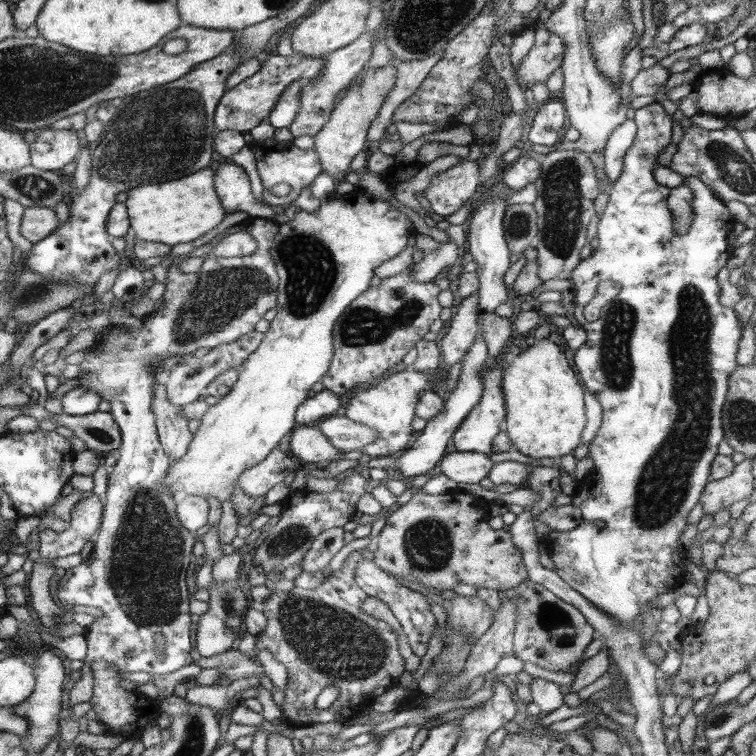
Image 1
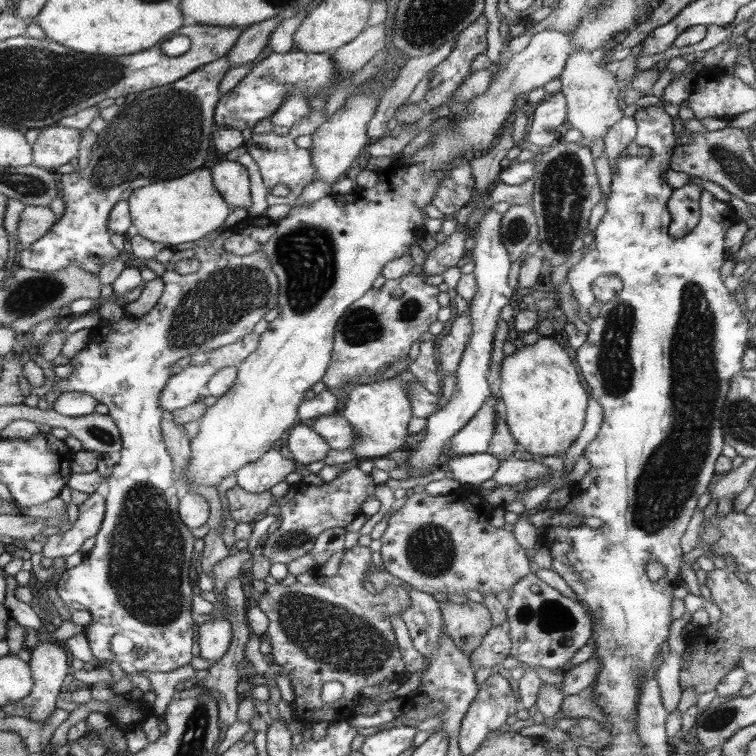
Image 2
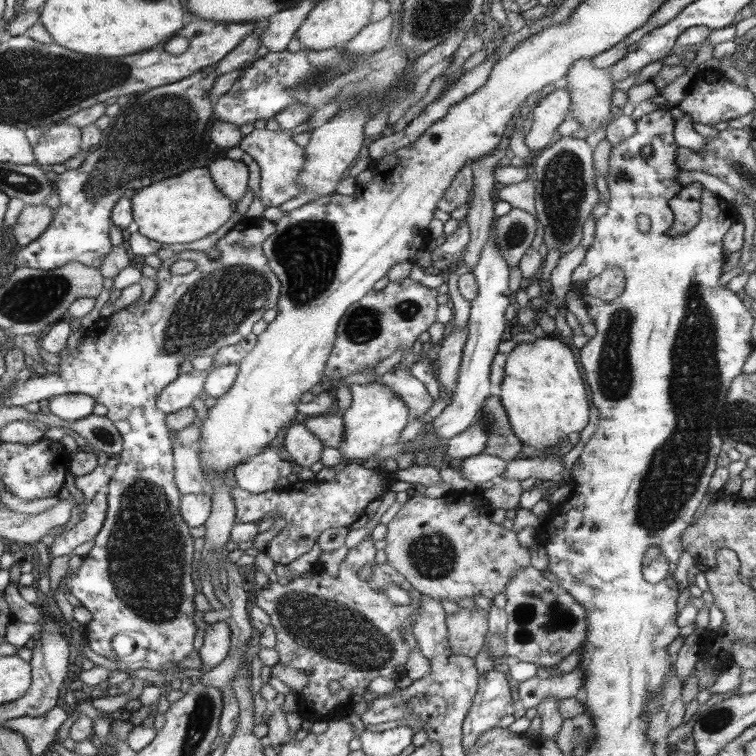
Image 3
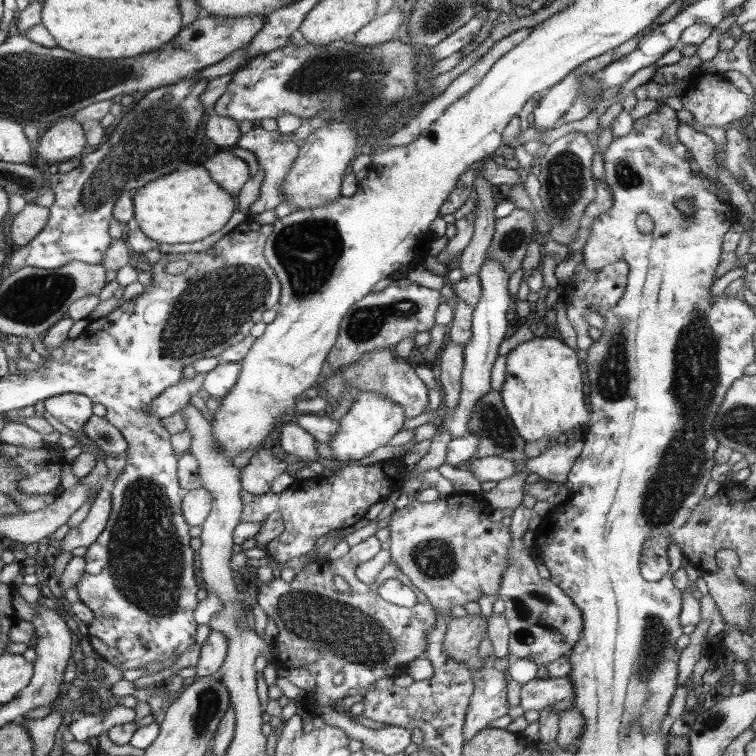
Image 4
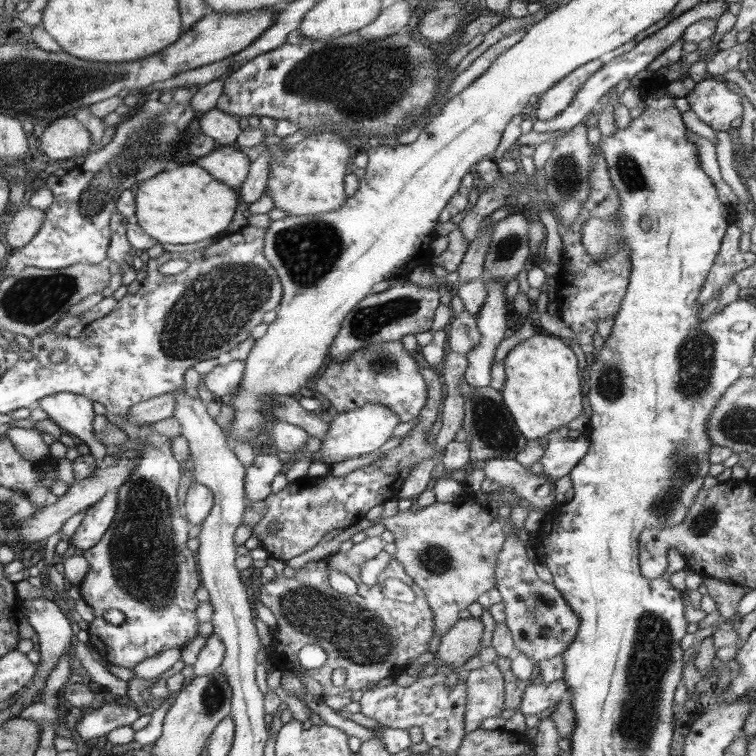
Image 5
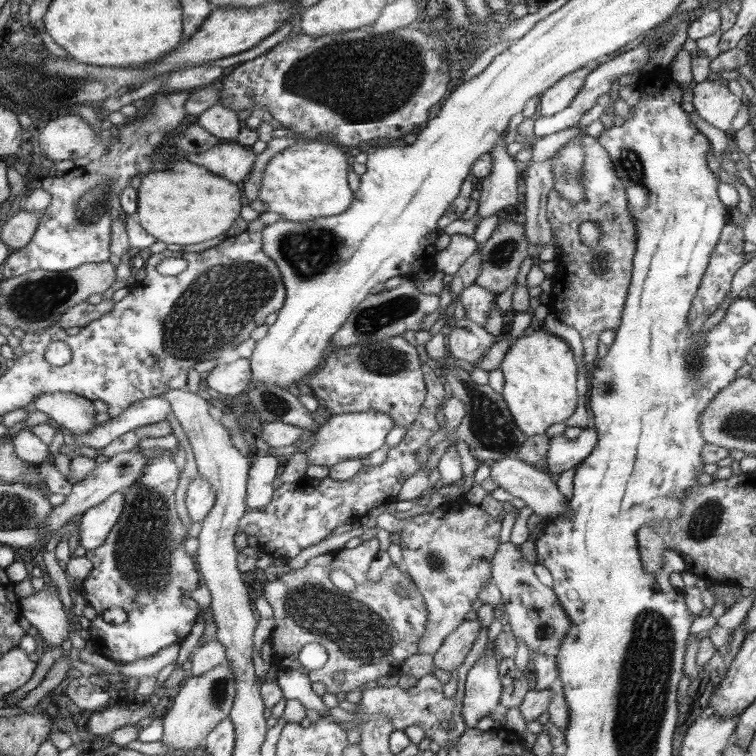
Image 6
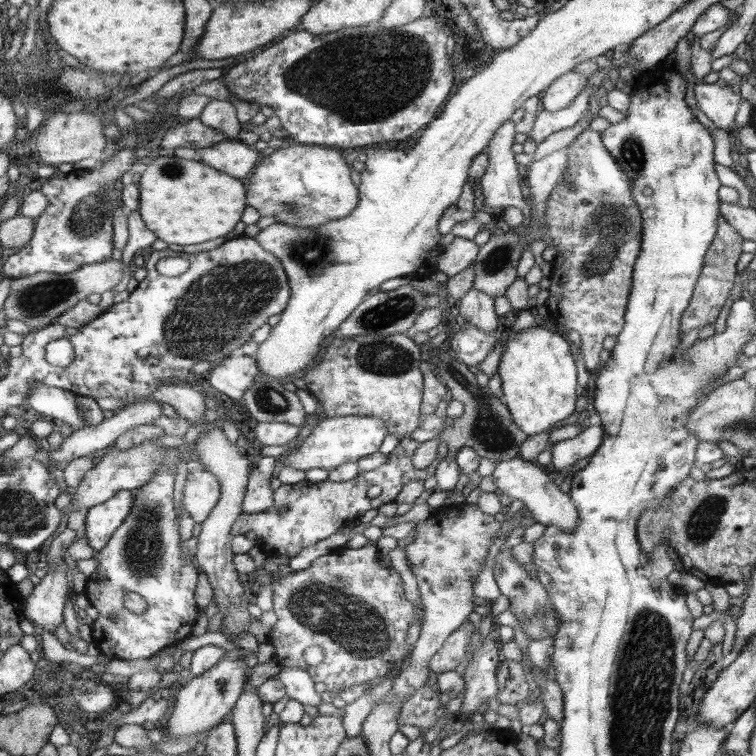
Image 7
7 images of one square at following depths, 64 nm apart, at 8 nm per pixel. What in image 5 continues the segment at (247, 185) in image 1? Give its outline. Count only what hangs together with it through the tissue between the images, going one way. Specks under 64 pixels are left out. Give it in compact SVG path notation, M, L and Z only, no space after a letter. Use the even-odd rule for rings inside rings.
M221 145L198 157L195 163L208 170L214 179L241 191L242 184L250 180L250 164L254 164L254 156L250 156L250 152L241 152L236 145Z

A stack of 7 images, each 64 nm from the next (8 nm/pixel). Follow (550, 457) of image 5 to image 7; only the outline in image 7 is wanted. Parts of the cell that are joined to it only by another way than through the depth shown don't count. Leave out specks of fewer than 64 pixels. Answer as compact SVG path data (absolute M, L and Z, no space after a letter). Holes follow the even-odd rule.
M602 426L585 428L575 438L556 442L552 446L552 462L549 469L560 470L574 465L580 459L590 457L601 446L604 439Z

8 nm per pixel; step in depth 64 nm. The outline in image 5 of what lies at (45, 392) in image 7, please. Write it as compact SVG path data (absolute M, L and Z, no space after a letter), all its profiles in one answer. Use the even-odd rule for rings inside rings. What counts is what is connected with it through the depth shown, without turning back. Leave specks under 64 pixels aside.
M59 392L46 396L38 405L63 432L68 432L78 442L86 443L98 468L103 468L107 461L107 448L94 435L93 421L96 414L92 400L73 392Z

